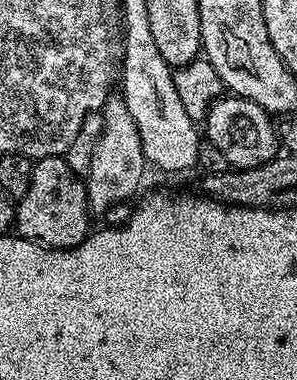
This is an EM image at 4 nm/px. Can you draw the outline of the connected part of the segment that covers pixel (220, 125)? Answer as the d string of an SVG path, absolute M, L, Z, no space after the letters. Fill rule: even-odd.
M223 97L210 106L204 120L205 138L220 149L231 168L255 167L275 158L280 151L280 140L275 120L269 111L247 99Z

